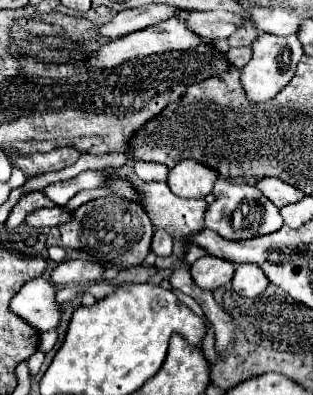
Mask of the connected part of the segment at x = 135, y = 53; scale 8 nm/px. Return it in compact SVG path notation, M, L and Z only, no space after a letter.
M173 16L173 18L169 18L169 22L161 22L157 26L147 26L129 36L121 36L117 40L111 40L111 42L99 46L97 54L89 54L89 66L93 66L93 70L107 70L107 68L119 66L121 62L127 62L131 58L143 58L149 54L161 54L161 52L171 52L171 50L187 50L187 48L199 46L201 42L203 40L197 34L193 34L185 28L183 18Z

